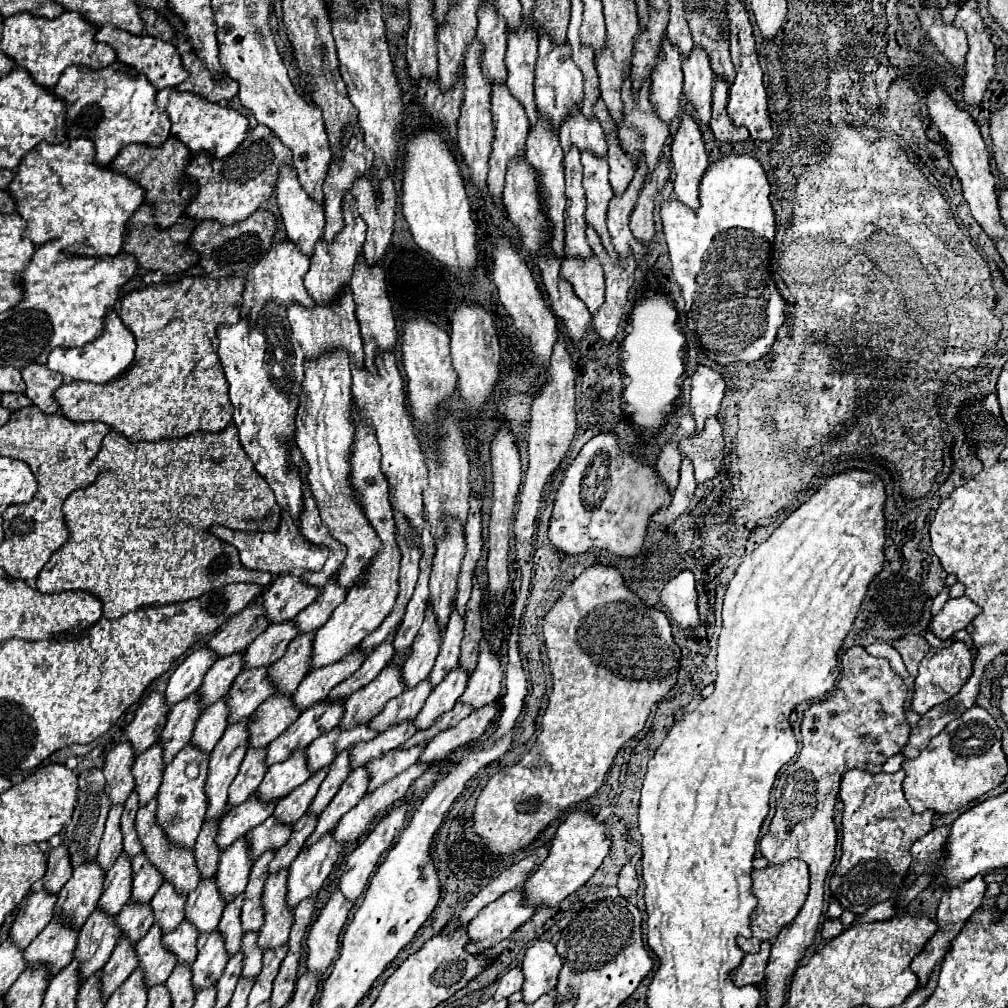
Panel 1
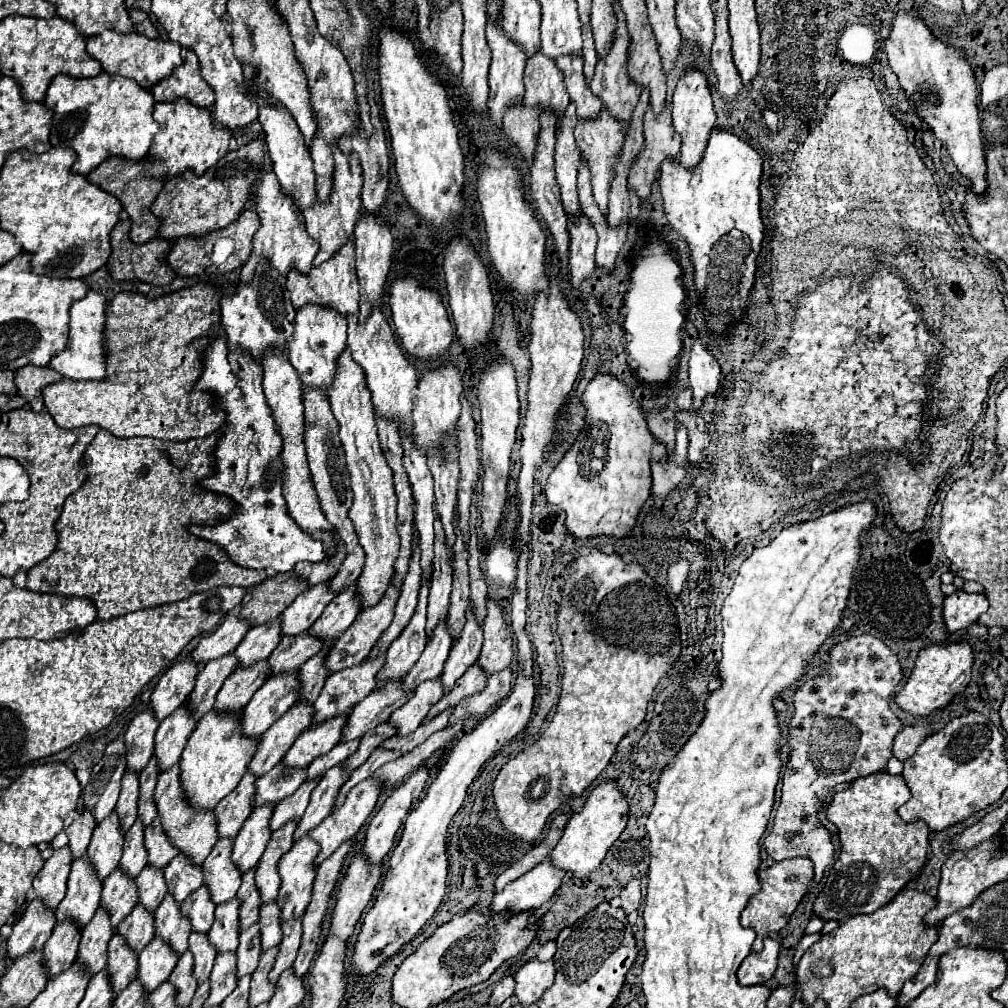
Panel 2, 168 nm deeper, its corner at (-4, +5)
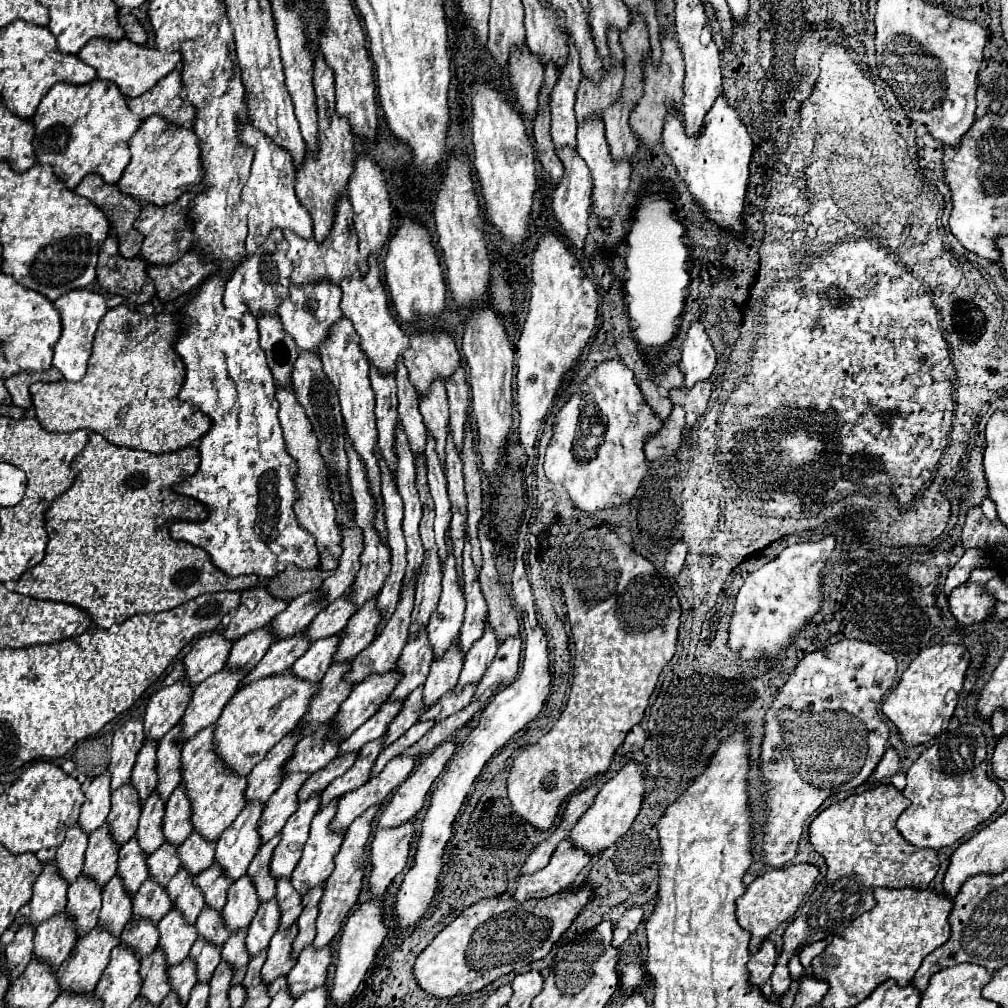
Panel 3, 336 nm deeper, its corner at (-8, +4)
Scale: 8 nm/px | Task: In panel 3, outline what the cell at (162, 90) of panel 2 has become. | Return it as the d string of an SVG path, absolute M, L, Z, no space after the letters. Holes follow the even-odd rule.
M173 70L173 72L169 72L169 76L159 80L159 84L155 88L147 90L145 94L141 94L137 98L131 98L129 108L139 118L149 118L151 114L161 114L175 124L193 122L197 108L181 96L181 90L183 90L181 72Z

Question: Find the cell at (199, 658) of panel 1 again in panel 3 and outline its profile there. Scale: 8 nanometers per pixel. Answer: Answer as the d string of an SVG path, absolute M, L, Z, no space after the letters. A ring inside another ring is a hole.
M263 586L245 590L241 596L241 606L231 612L231 624L223 628L225 640L235 642L245 634L263 628L279 612L283 612L283 608L287 608L287 602L273 598Z

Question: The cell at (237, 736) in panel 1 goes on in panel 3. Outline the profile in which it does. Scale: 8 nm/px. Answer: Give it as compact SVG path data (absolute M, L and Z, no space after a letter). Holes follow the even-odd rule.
M339 634L311 644L309 650L293 664L293 676L317 684L331 666L331 652L335 652L335 640L339 640Z

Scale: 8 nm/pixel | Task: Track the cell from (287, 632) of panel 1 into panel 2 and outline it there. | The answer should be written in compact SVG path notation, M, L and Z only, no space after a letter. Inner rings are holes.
M319 583L319 587L311 587L301 593L283 613L281 613L281 627L285 635L303 633L319 619L325 605L335 599L337 593L329 589L329 583Z

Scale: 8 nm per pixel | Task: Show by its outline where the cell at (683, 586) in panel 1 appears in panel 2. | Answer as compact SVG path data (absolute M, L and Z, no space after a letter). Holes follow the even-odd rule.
M679 559L677 563L673 563L667 571L667 581L671 585L671 591L675 595L681 593L683 585L685 585L685 579L687 579L687 573L689 573L689 563L685 559Z

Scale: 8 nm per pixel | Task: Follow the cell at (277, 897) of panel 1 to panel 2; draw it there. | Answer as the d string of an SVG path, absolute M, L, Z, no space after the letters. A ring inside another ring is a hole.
M303 835L293 845L293 849L281 857L281 889L277 897L277 903L281 907L281 921L293 917L297 919L305 913L317 871L315 855L319 855L319 843L315 843L309 835Z

